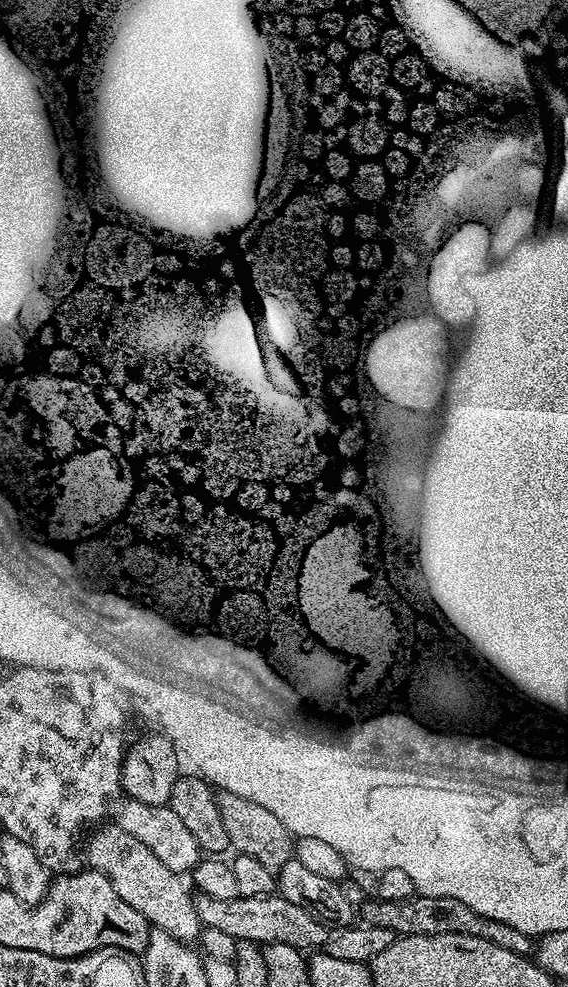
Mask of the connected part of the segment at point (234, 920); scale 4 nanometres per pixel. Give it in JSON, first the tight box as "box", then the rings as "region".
{"box":[195,894,330,950],"region":[[[283,894],[269,896],[234,897],[233,900],[219,900],[209,896],[195,897],[198,918],[203,927],[213,927],[230,935],[237,942],[249,940],[252,944],[285,944],[301,950],[323,949],[330,928],[323,920],[315,920],[302,906],[294,906]]]}

